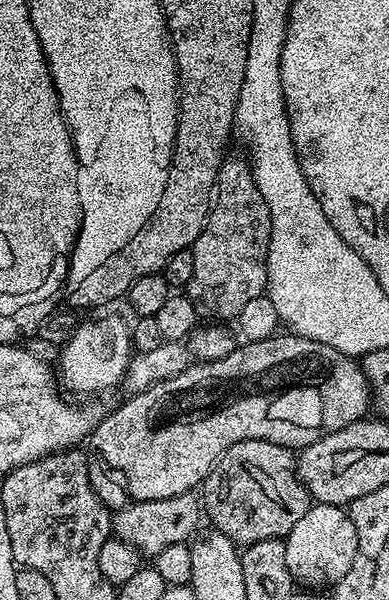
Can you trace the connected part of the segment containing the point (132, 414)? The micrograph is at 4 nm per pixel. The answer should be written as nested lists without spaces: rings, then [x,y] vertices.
[[[276,333],[269,339],[256,342],[245,342],[237,346],[236,350],[221,360],[212,362],[193,362],[178,377],[170,377],[166,381],[156,384],[145,391],[137,391],[121,407],[116,407],[104,420],[93,426],[90,436],[90,455],[100,455],[100,459],[108,459],[112,467],[120,467],[124,475],[128,475],[128,487],[132,487],[132,495],[140,495],[142,501],[158,501],[166,497],[178,497],[195,492],[203,484],[206,476],[212,471],[214,464],[230,449],[230,445],[238,445],[238,441],[247,439],[261,439],[277,443],[289,449],[303,449],[318,441],[323,435],[334,433],[338,429],[346,429],[346,425],[359,423],[370,411],[370,388],[368,378],[364,375],[364,368],[351,355],[343,355],[338,349],[330,345],[322,345],[318,341],[310,341],[295,333]]]

